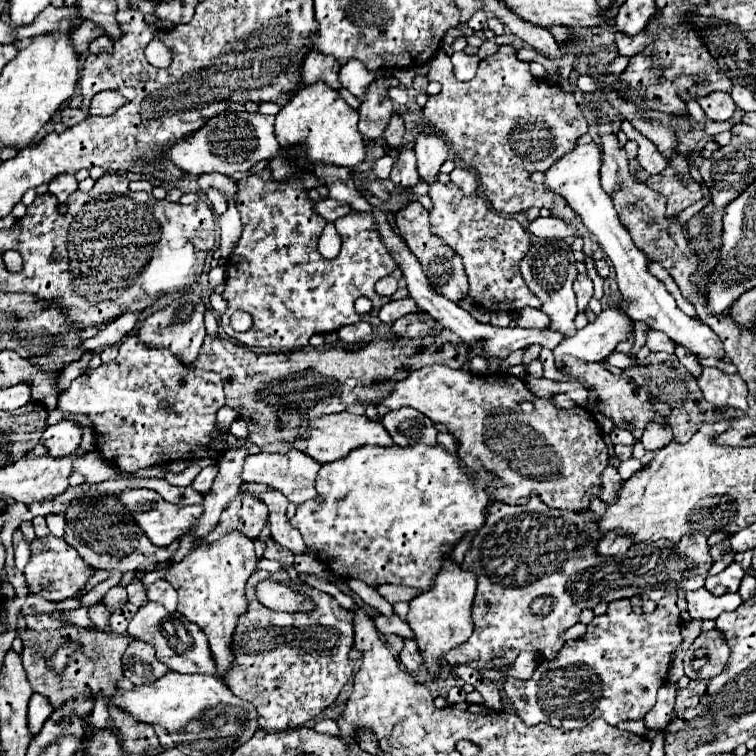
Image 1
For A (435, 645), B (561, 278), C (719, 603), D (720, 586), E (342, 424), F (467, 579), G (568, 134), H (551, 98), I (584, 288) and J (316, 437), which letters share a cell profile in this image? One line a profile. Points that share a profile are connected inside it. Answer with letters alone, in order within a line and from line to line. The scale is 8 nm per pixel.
A F
B
C
D
E J
G H
I

